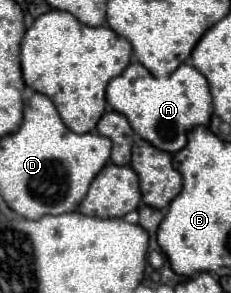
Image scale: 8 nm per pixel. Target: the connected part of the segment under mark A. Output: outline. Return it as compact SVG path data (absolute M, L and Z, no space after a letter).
M129 64L117 78L113 78L109 82L105 98L113 106L115 112L123 114L129 120L131 128L143 140L147 140L157 150L163 150L163 152L169 152L169 154L179 152L187 144L187 132L191 128L195 128L195 126L207 126L213 114L212 97L211 92L209 92L208 82L203 78L203 74L199 74L199 70L195 70L191 64L181 64L167 78L155 78L155 76L151 76L151 72L145 66Z

